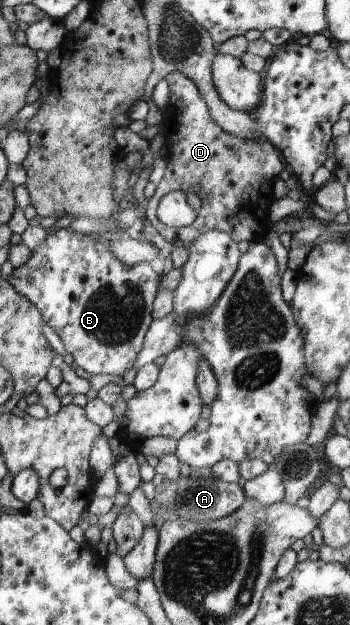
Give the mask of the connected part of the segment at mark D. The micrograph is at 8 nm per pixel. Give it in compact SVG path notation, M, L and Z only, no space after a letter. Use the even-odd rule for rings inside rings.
M180 71L169 72L164 80L169 84L169 101L162 111L161 133L164 135L164 146L168 151L166 170L161 182L156 187L153 196L147 200L144 215L151 225L170 241L174 247L188 248L201 234L208 231L219 230L228 233L236 242L248 241L249 243L266 238L268 230L275 230L279 235L290 232L290 225L297 217L287 216L282 220L269 222L269 207L276 199L273 194L273 184L278 179L279 172L283 169L283 161L275 148L267 140L244 140L237 136L225 133L217 122L211 117L209 108L202 98L198 87ZM192 189L202 200L195 221L190 226L174 228L166 226L159 221L156 209L161 198L170 191L187 192Z

